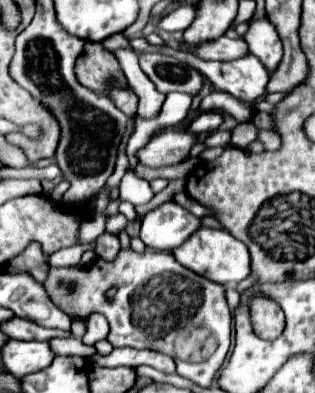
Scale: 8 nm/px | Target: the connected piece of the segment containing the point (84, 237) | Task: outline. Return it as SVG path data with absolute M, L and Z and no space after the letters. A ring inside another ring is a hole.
M96 213L94 219L84 221L82 227L80 227L80 243L98 239L104 233L104 221L106 221L106 217L102 213Z

